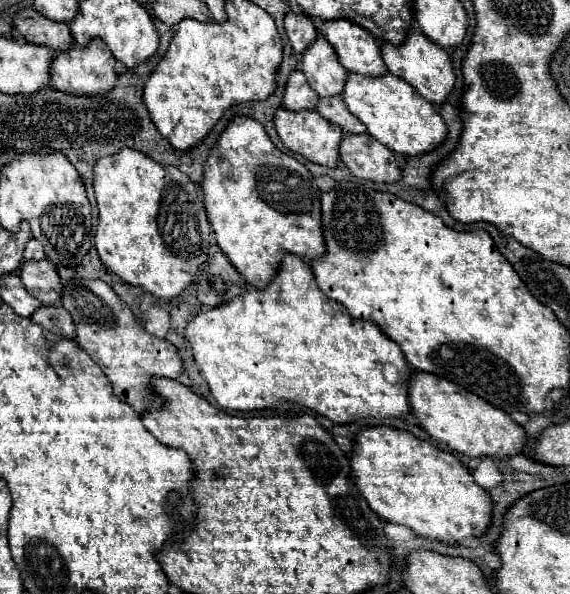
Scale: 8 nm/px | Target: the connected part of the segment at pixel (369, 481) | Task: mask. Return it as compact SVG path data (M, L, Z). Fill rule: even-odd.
M369 427L357 435L353 453L351 453L353 481L361 489L369 507L385 521L395 525L409 527L417 537L427 541L439 541L447 545L457 545L467 537L481 537L491 525L493 517L493 499L489 493L479 487L471 471L451 453L437 449L435 445L417 439L409 431L393 427Z

